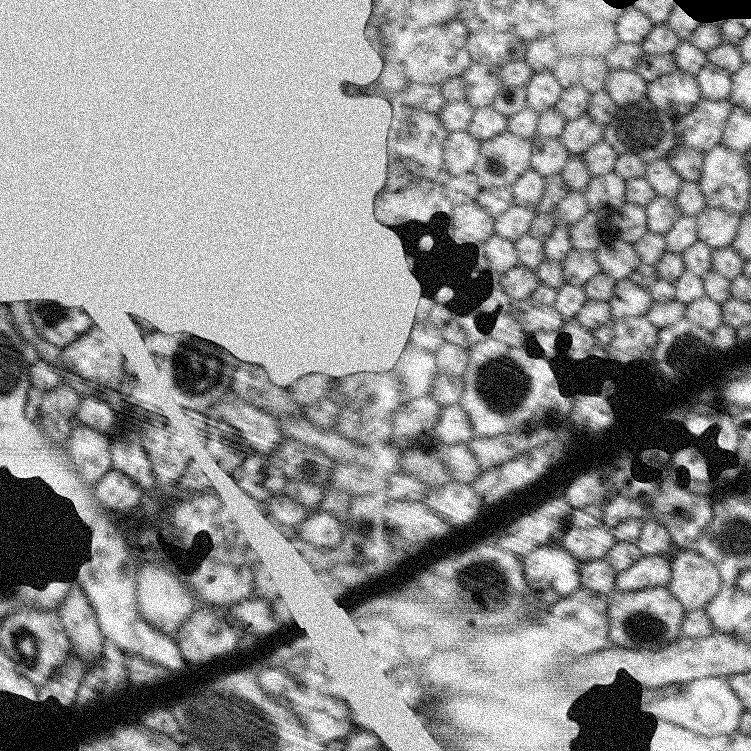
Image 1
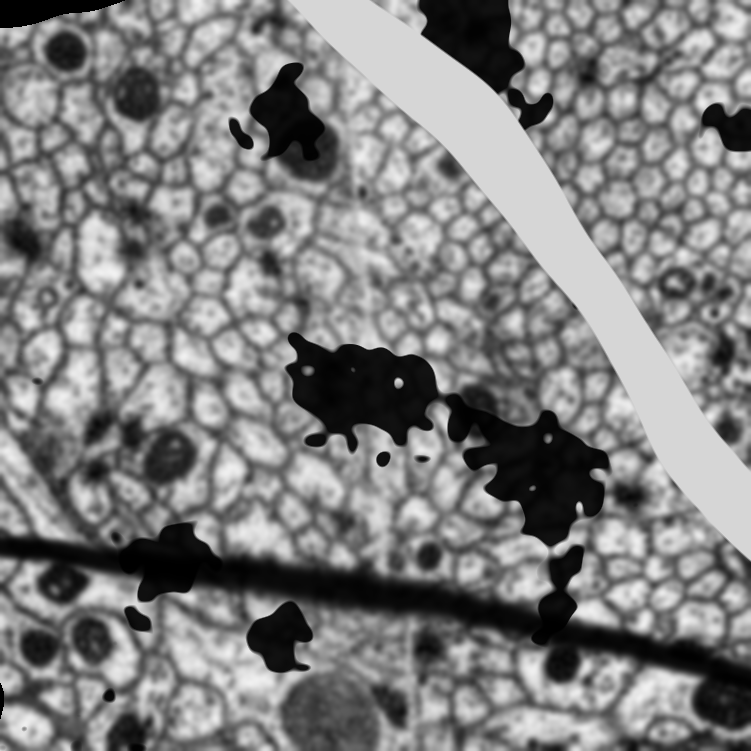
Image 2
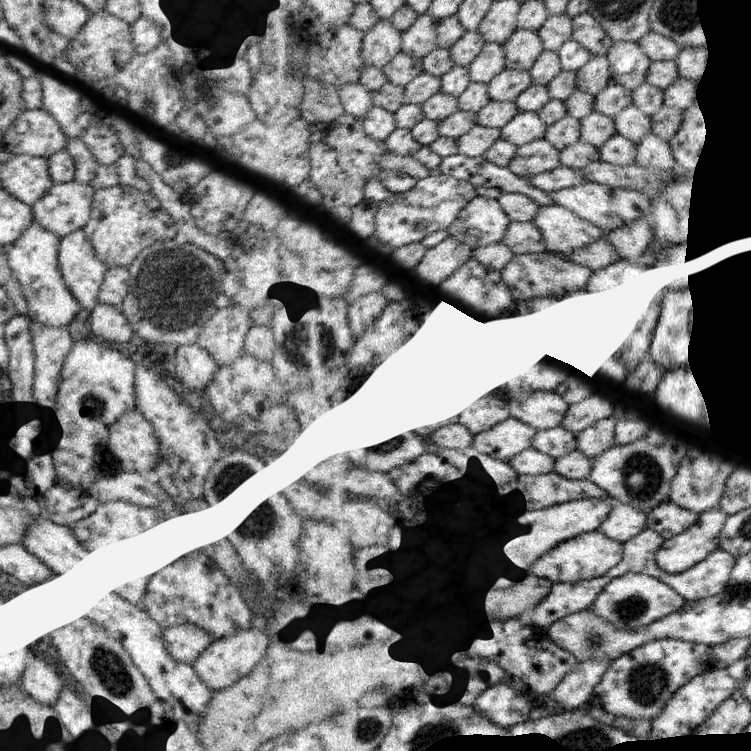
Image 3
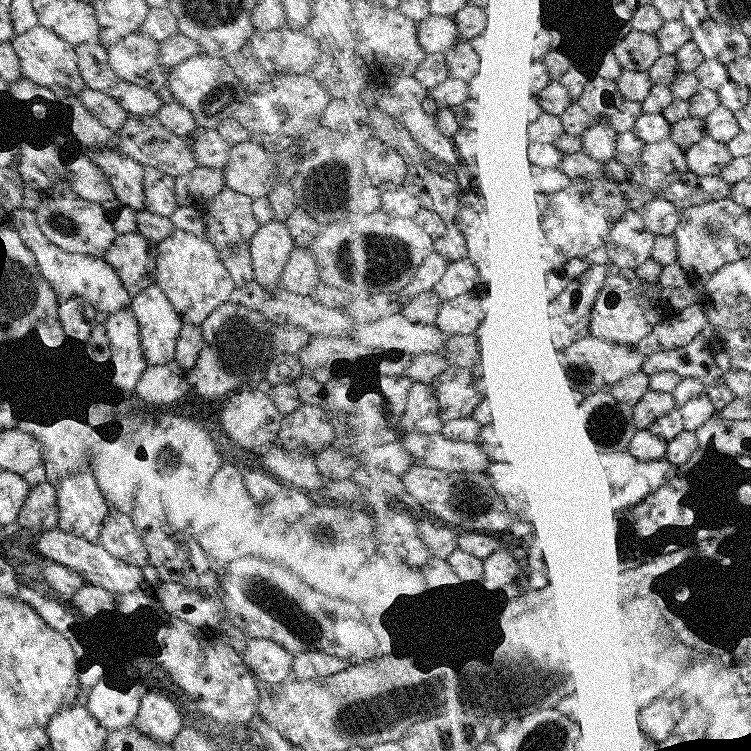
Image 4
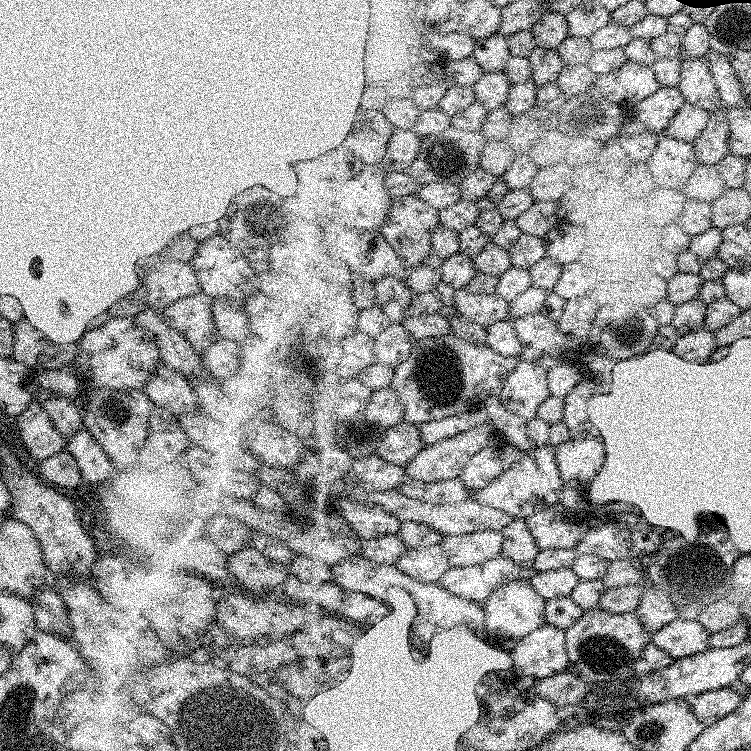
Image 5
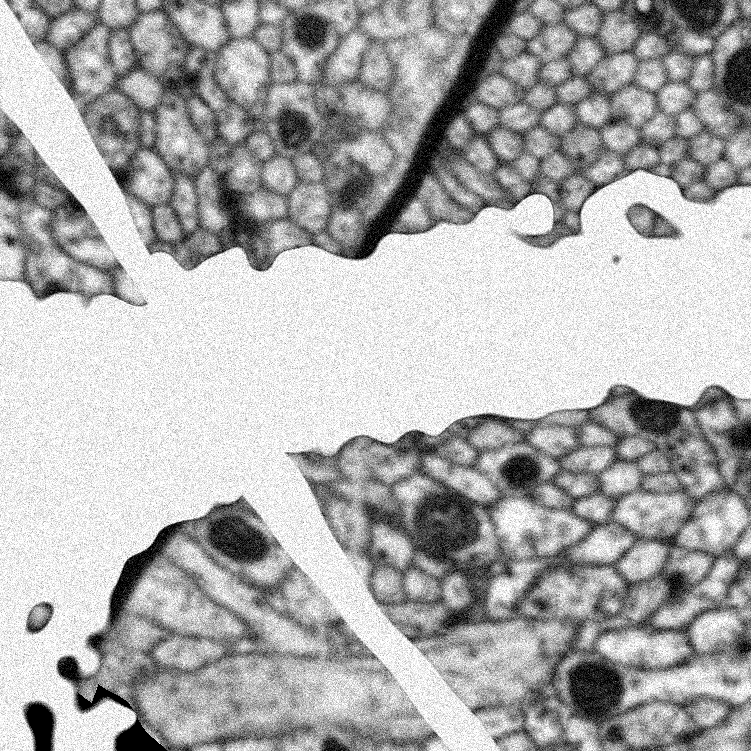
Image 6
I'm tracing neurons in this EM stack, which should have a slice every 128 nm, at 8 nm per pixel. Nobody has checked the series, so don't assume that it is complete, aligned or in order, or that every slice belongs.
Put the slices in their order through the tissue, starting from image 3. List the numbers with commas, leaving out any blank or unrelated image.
3, 6, 4, 1, 5, 2

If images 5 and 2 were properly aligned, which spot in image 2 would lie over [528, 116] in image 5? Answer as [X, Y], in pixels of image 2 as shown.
[575, 66]

